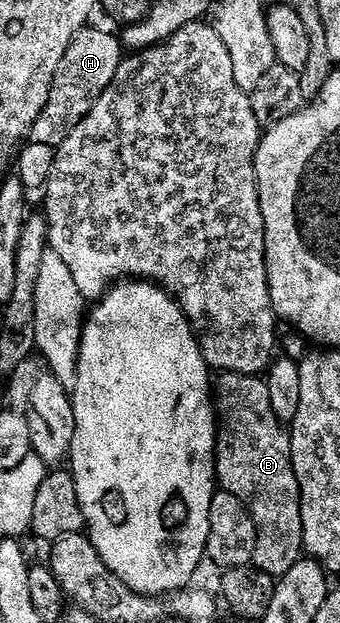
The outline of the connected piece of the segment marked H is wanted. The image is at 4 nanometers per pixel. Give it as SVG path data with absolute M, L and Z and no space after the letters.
M82 29L74 37L72 44L68 44L68 52L64 52L64 60L60 60L60 68L54 77L48 104L44 104L40 120L36 120L36 124L30 129L29 141L58 147L61 142L68 140L76 124L80 124L80 120L88 116L98 97L112 84L124 57L124 47L117 33L90 29Z

